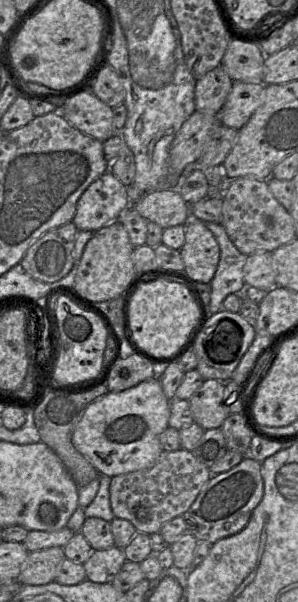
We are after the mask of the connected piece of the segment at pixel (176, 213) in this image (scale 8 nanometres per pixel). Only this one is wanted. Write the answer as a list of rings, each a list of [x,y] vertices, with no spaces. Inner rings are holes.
[[[156,189],[145,193],[131,203],[142,217],[158,224],[163,229],[185,225],[190,216],[190,205],[177,189]]]

